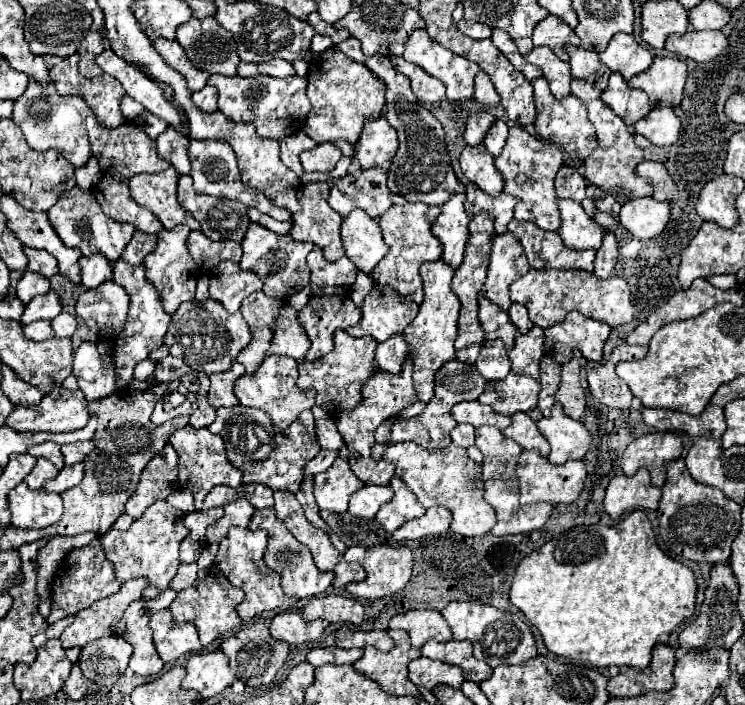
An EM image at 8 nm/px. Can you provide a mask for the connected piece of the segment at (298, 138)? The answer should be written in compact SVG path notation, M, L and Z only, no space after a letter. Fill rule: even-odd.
M298 131L298 133L292 133L288 137L282 137L280 141L280 157L282 157L282 163L292 169L298 177L304 173L302 165L300 165L300 159L298 155L304 151L304 149L312 149L316 143L304 133L304 131Z

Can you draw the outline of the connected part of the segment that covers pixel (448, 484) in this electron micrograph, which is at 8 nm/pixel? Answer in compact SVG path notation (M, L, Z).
M396 443L390 445L384 453L386 461L392 461L396 467L396 475L408 483L408 489L416 495L422 507L442 505L452 513L450 529L464 537L480 537L486 535L492 525L496 525L496 513L492 505L484 501L484 487L480 477L480 465L474 463L464 447L450 445L448 449L430 451L420 449L416 443Z

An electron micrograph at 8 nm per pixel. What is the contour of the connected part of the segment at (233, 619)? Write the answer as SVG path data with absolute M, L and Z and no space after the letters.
M210 567L210 569L198 571L198 579L188 589L184 589L176 595L176 601L172 601L170 611L178 623L186 623L186 621L194 623L198 627L198 633L200 633L200 643L206 647L214 639L218 639L224 633L230 633L242 625L242 621L236 613L236 605L242 599L244 599L244 591L236 589L224 577L224 573L220 573L220 569Z

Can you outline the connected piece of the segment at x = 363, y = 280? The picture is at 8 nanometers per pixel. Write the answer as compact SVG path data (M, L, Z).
M358 273L356 283L354 283L354 287L352 287L352 295L350 295L352 301L360 307L362 301L364 301L364 297L366 297L366 293L368 293L372 287L374 287L372 277L370 277L368 273Z

